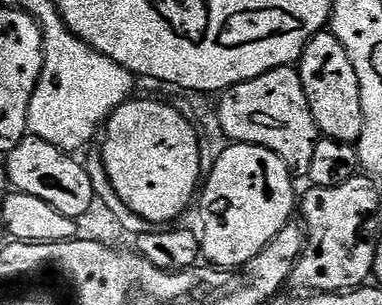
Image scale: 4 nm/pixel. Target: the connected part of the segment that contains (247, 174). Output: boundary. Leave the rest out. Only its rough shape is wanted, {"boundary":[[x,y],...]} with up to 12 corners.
{"boundary":[[230,143],[197,202],[200,253],[241,270],[296,213],[292,171]]}

